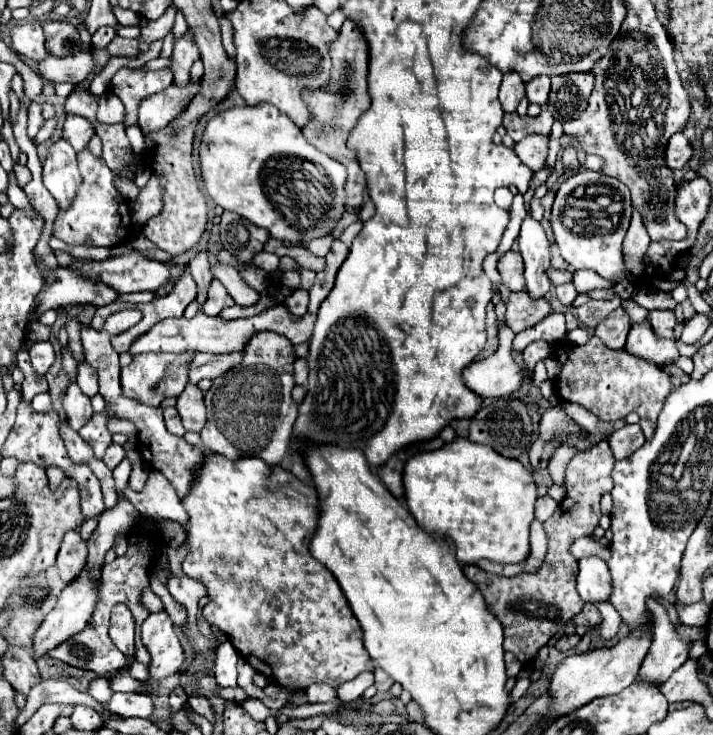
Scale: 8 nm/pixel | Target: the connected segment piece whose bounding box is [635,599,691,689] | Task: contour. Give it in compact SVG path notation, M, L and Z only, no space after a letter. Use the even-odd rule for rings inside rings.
M653 599L647 601L647 605L651 613L655 613L655 635L651 651L643 659L635 681L647 681L647 685L655 685L659 689L671 677L671 673L687 661L691 641L675 635L675 625L669 621L663 605Z

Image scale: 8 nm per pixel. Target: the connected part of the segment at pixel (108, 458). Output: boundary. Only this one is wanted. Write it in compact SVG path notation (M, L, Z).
M111 443L105 451L105 457L103 457L103 463L109 467L109 469L115 469L121 459L125 457L125 447L123 445L117 445L117 443Z

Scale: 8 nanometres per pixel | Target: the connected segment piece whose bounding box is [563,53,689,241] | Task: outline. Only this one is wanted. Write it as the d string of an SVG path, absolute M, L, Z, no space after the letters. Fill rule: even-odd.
M667 53L667 63L661 63L661 67L657 67L657 75L667 75L667 81L663 83L663 85L667 85L667 95L665 95L667 105L663 105L663 99L645 97L635 107L631 103L629 83L623 83L623 73L611 73L611 75L619 75L617 79L611 77L611 81L615 81L609 85L611 97L607 97L605 81L595 81L593 93L589 97L589 107L581 113L581 117L563 123L563 131L569 133L571 137L577 137L575 145L579 149L583 149L585 153L595 153L595 155L603 157L603 161L605 161L603 169L601 169L603 175L615 177L631 189L633 207L637 207L641 211L643 223L653 241L685 239L687 227L673 213L673 205L675 205L673 173L663 163L663 151L665 151L669 137L673 133L681 131L689 119L689 95L681 85L679 73L675 71L675 63ZM613 97L615 97L617 111L611 111ZM635 135L643 141L635 141L637 139Z

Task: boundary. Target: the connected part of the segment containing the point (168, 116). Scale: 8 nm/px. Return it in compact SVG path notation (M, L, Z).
M187 83L187 87L175 87L155 93L141 101L139 107L139 129L149 135L149 131L163 129L175 115L179 115L193 95L199 91L199 83Z

